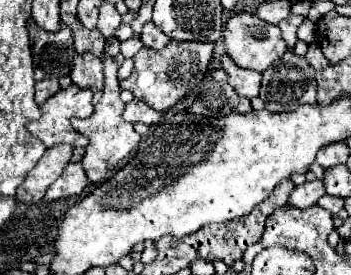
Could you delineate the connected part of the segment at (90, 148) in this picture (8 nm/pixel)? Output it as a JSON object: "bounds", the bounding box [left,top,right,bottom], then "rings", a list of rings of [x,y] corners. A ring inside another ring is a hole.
{"bounds":[73,53,139,183],"rings":[[[103,53],[103,75],[105,75],[105,85],[103,85],[103,97],[95,105],[95,111],[87,119],[73,119],[73,127],[83,133],[89,139],[89,145],[86,147],[85,159],[81,160],[82,166],[91,183],[97,183],[105,179],[105,173],[112,169],[117,169],[117,165],[123,165],[133,147],[139,143],[139,133],[133,129],[131,123],[123,121],[123,109],[125,105],[119,99],[119,81],[117,81],[117,69],[119,65],[113,61],[111,55]]]}

